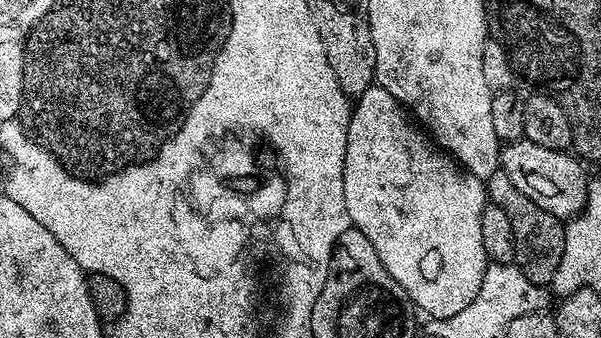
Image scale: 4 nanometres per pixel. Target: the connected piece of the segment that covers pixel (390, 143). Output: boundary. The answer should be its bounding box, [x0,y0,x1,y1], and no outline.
[343,83,489,319]

